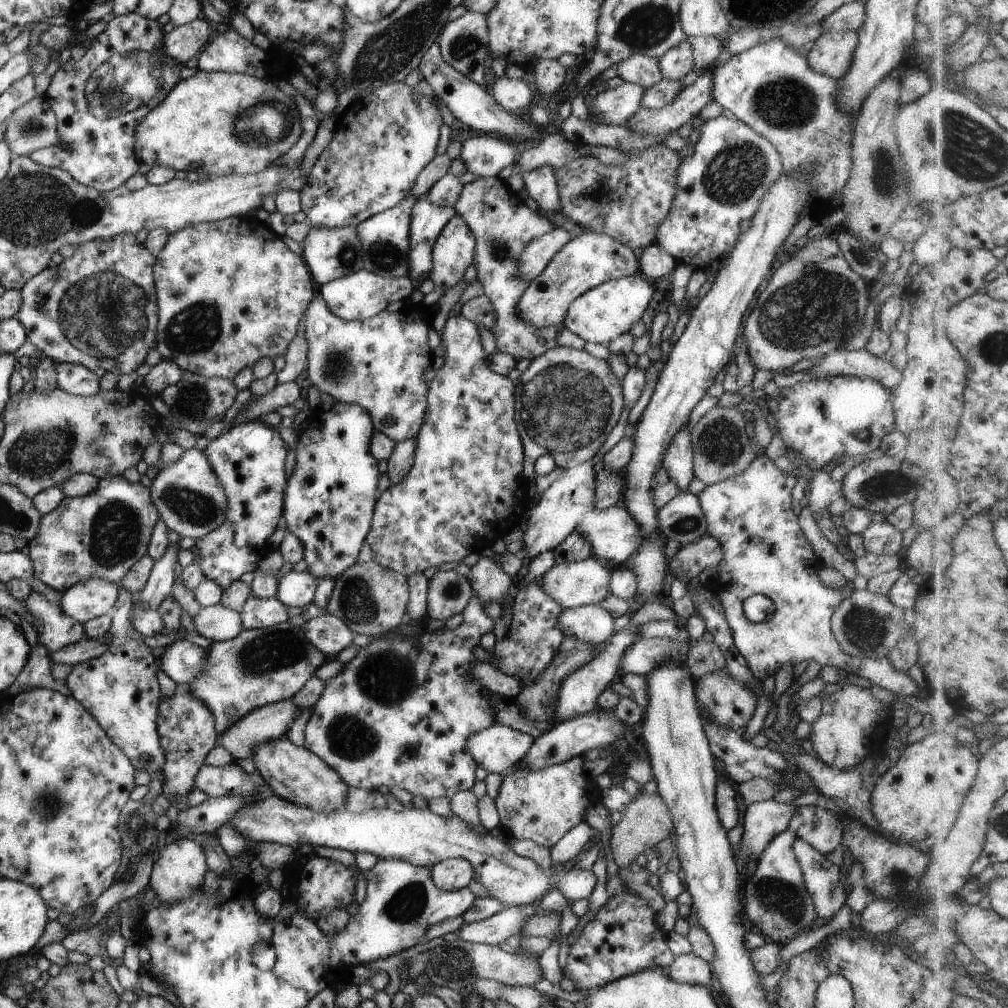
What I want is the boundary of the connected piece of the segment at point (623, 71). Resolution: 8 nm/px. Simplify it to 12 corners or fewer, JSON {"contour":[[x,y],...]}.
{"contour":[[634,54],[618,76],[644,89],[663,78],[657,58]]}

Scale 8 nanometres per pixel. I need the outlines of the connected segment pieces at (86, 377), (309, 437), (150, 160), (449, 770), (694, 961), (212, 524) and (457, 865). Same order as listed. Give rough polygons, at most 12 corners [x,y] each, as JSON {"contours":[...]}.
{"contours":[[[54,362],[58,388],[89,397],[99,376],[86,366]],[[311,409],[283,526],[316,580],[352,566],[381,475],[367,410]],[[199,70],[135,126],[140,164],[256,174],[302,136],[274,82]],[[471,596],[454,629],[376,637],[303,747],[357,789],[470,791],[492,726]],[[693,952],[678,955],[664,972],[676,982],[714,985],[711,964]],[[194,447],[149,489],[170,531],[195,540],[225,521],[225,490]],[[460,857],[437,862],[434,884],[443,891],[467,887],[473,866]]]}

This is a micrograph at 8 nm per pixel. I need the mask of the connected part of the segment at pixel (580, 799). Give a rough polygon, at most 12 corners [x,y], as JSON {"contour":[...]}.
{"contour":[[583,755],[503,773],[507,836],[552,848],[601,789]]}

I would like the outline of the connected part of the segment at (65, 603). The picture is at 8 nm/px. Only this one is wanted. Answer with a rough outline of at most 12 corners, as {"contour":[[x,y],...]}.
{"contour":[[87,578],[63,592],[68,616],[85,623],[114,606],[120,584]]}

